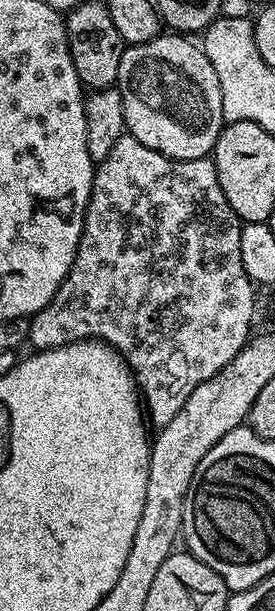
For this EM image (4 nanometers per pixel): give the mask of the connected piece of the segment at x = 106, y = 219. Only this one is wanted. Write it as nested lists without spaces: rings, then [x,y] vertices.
[[[125,132],[110,150],[110,156],[102,160],[95,167],[92,176],[92,195],[88,201],[88,211],[84,217],[84,235],[78,244],[76,259],[72,265],[72,271],[62,280],[54,300],[46,304],[36,314],[32,315],[28,323],[28,342],[37,351],[56,350],[60,346],[65,346],[71,342],[87,342],[95,340],[104,342],[108,346],[114,347],[124,358],[124,362],[132,369],[132,376],[136,379],[136,389],[140,391],[143,409],[146,411],[146,418],[153,427],[159,428],[170,424],[174,416],[182,409],[182,404],[194,392],[196,388],[210,376],[214,376],[238,352],[249,342],[253,333],[251,322],[252,313],[256,310],[256,294],[254,283],[246,276],[246,268],[242,268],[242,236],[240,217],[230,208],[226,196],[222,192],[222,184],[218,184],[218,172],[216,163],[211,157],[199,158],[183,162],[162,156],[162,152],[154,152],[146,148],[134,135]]]

